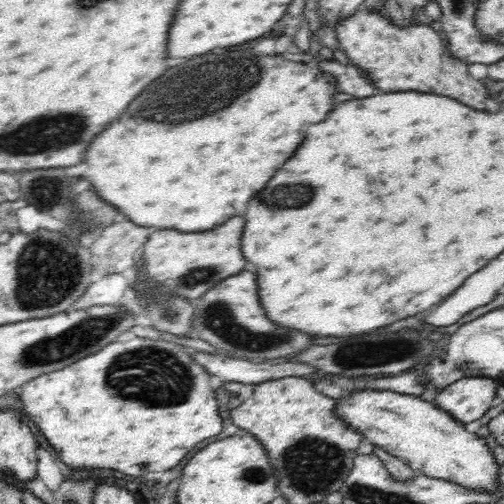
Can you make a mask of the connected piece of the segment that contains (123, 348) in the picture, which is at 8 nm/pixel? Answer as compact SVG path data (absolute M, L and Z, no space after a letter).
M168 333L157 340L127 335L60 371L34 378L22 388L21 400L39 434L53 444L66 464L106 466L132 477L144 477L148 472L158 474L158 470L168 471L178 466L198 444L216 438L224 430L216 394L219 382L198 361L198 353L197 348L182 345Z

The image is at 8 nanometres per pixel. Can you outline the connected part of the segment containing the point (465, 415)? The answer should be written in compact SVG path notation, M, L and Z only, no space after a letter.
M466 376L444 387L434 404L442 406L458 420L474 426L490 410L502 382L496 377Z

